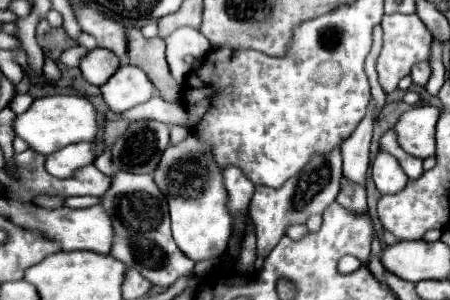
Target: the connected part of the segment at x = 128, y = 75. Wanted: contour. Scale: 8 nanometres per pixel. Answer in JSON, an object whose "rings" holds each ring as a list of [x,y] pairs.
{"rings":[[[121,66],[113,78],[101,86],[103,98],[111,112],[121,114],[137,104],[143,104],[155,96],[155,86],[141,68]]]}

